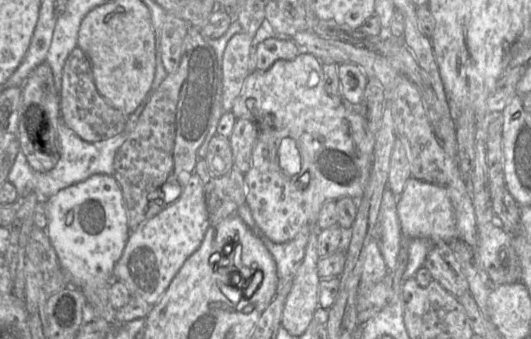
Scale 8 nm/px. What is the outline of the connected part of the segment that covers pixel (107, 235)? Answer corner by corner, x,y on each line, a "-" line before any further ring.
94,174
87,179
61,189
56,194
46,199
48,207
48,224
46,234
54,248
59,264
64,273
67,273
80,289
86,301
95,311
95,316
114,322
114,311
109,303
108,295
113,279
113,269
121,257
126,242
130,235
128,217
125,208
122,190
113,175

